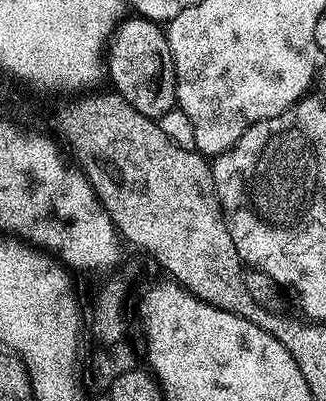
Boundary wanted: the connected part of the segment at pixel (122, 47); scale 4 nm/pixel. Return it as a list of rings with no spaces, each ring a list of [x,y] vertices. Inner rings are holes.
[[[140,16],[132,17],[118,21],[107,42],[107,78],[109,74],[110,80],[113,81],[112,89],[121,94],[123,100],[127,100],[131,108],[135,108],[135,112],[143,112],[143,116],[161,120],[169,109],[177,106],[177,77],[173,71],[169,39],[166,31],[158,23],[150,22],[149,19]]]

